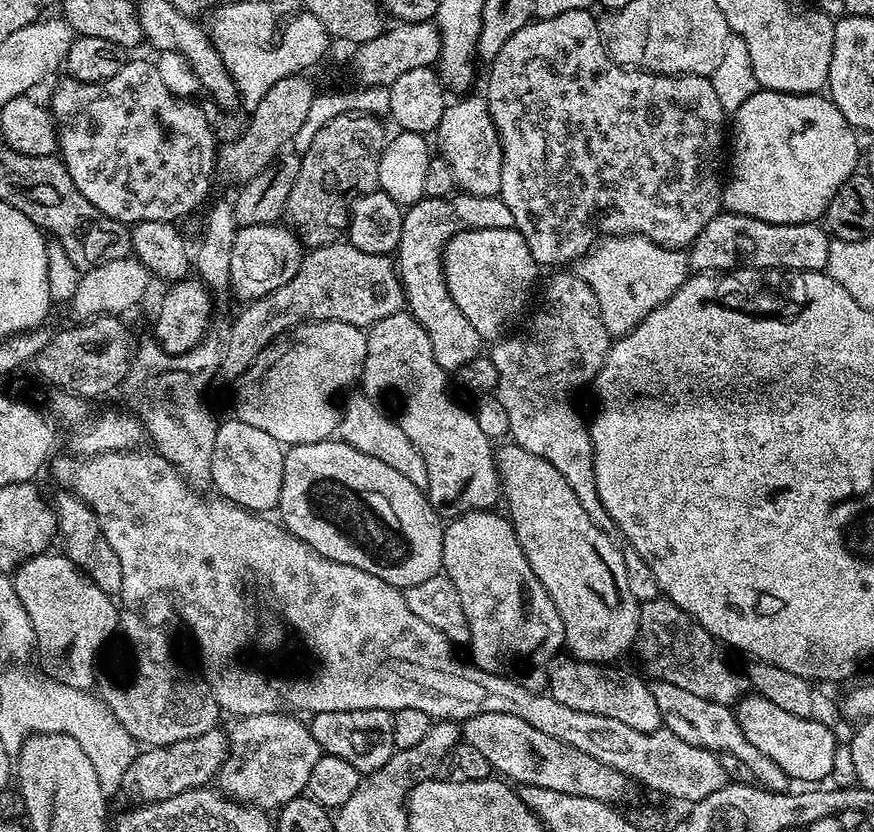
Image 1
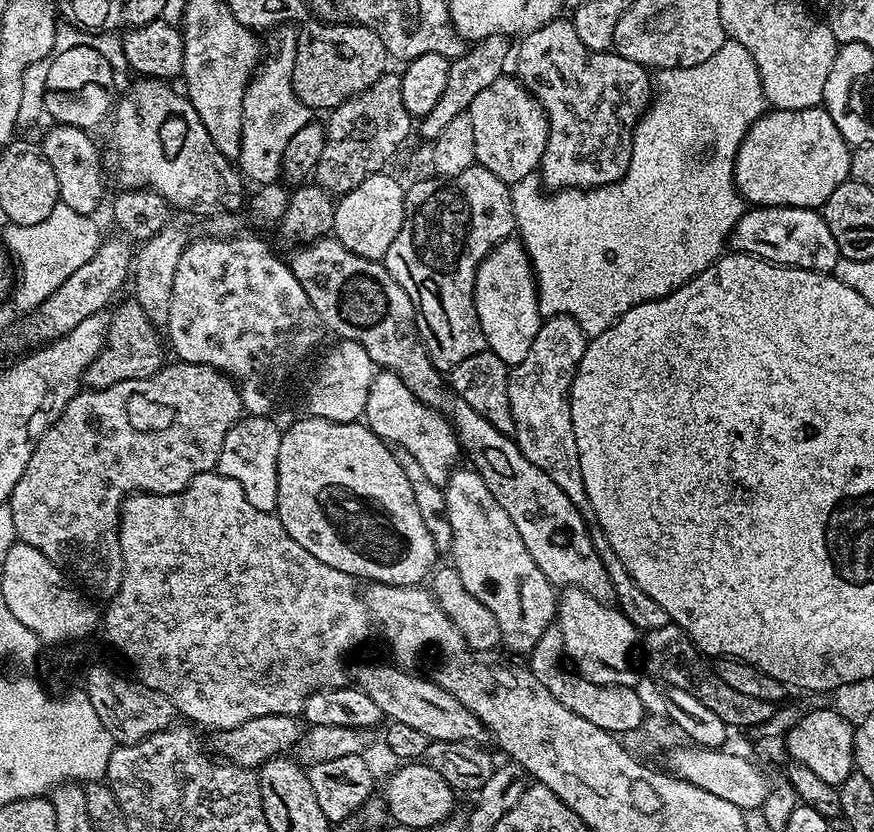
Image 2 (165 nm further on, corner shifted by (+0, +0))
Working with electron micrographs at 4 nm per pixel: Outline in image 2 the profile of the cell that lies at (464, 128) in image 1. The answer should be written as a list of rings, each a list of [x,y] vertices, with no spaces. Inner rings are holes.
[[[515,75],[498,77],[470,102],[466,115],[474,126],[476,164],[506,185],[517,184],[537,171],[546,148],[548,119],[544,108]]]

